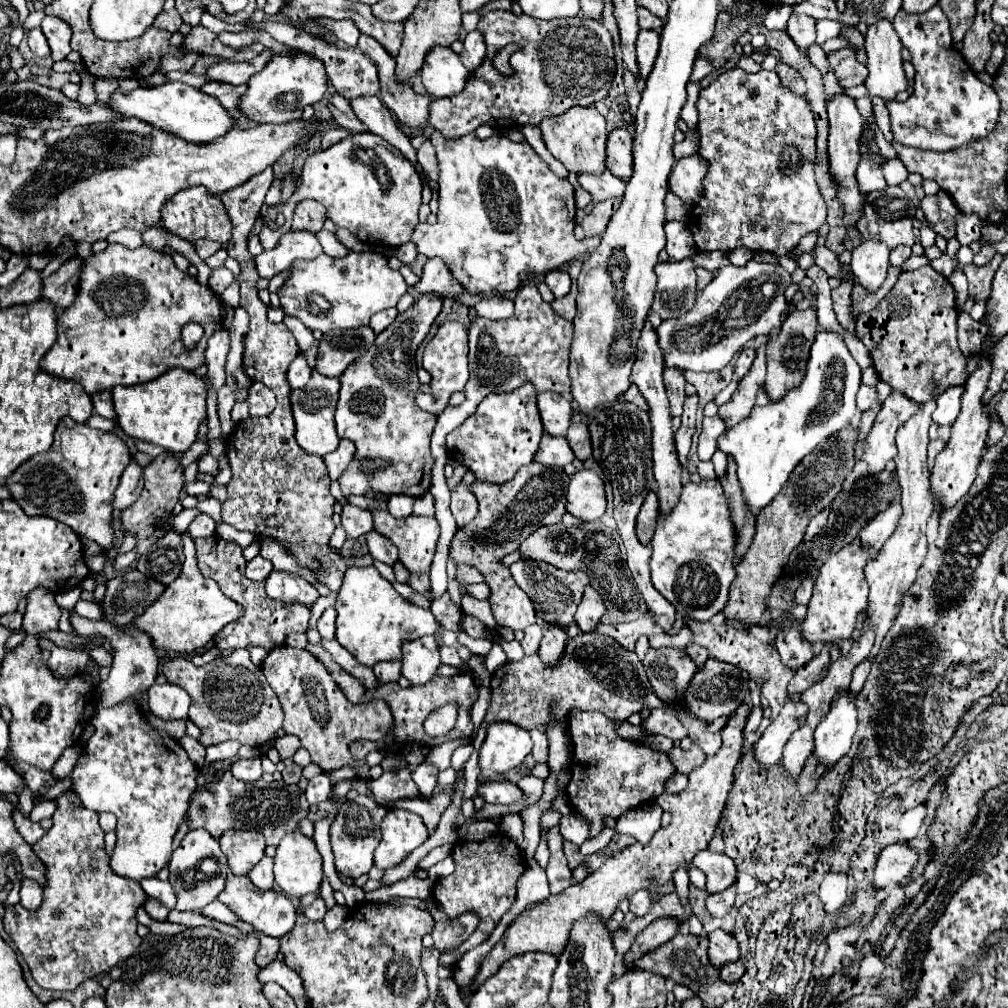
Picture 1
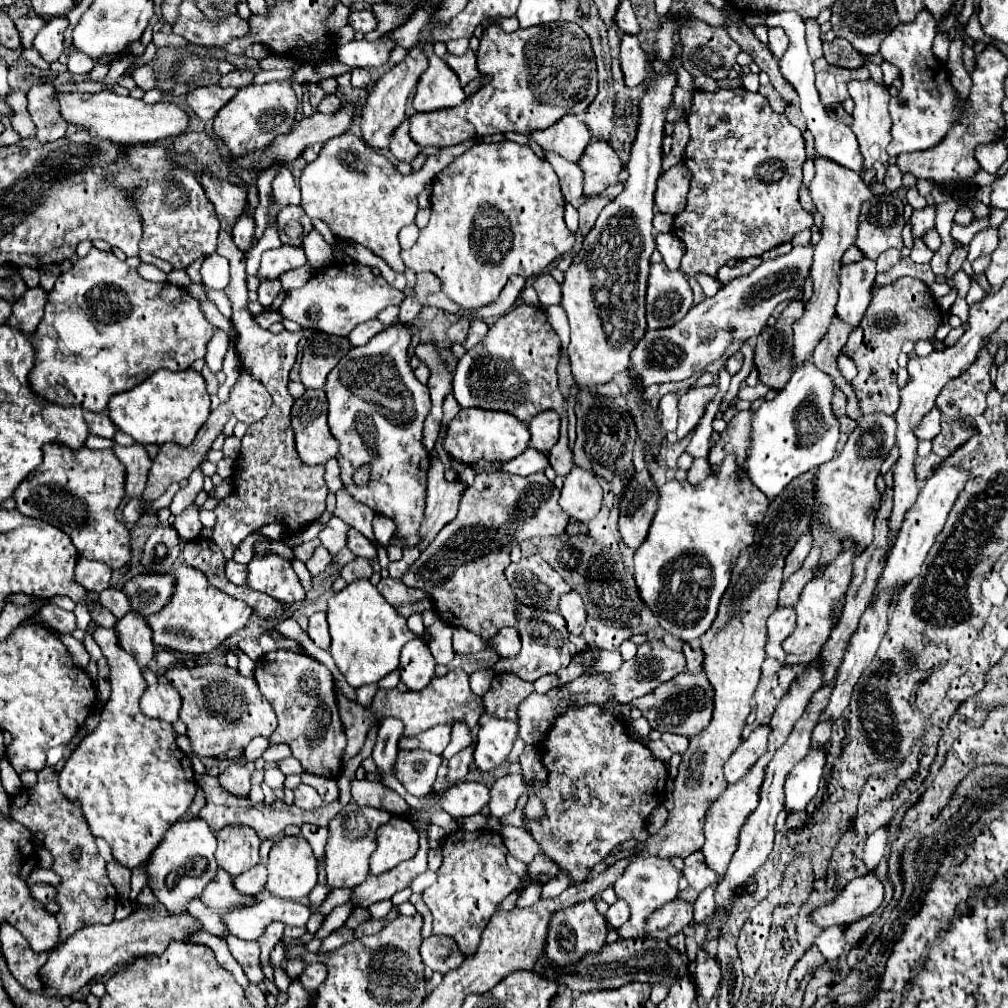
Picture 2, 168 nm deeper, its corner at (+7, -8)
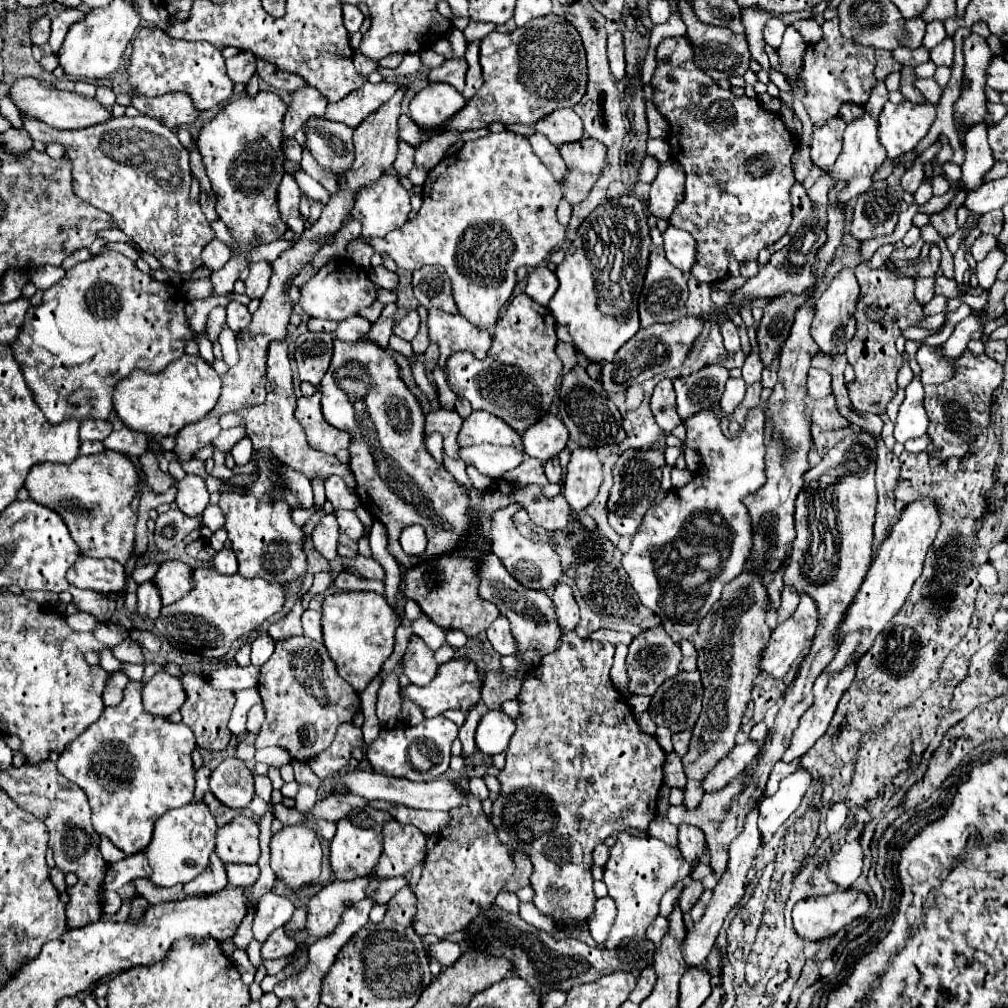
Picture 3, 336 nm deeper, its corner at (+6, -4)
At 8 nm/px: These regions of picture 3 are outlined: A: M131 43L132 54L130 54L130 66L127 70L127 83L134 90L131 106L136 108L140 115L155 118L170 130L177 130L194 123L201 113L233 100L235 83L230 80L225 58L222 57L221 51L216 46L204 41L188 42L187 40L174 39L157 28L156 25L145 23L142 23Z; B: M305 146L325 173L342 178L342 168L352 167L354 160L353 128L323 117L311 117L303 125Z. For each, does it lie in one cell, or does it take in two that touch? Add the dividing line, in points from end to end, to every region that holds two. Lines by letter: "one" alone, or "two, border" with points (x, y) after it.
A: two, border (133, 95), (153, 97), (168, 92), (182, 92), (191, 99), (191, 104), (200, 113)
B: one

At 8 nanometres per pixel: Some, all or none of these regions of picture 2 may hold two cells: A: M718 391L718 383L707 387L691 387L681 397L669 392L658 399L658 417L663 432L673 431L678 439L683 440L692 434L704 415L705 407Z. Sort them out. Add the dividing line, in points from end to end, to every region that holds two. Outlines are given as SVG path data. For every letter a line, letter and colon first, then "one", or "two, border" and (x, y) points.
A: two, border (679, 397), (677, 403), (678, 416), (674, 430)

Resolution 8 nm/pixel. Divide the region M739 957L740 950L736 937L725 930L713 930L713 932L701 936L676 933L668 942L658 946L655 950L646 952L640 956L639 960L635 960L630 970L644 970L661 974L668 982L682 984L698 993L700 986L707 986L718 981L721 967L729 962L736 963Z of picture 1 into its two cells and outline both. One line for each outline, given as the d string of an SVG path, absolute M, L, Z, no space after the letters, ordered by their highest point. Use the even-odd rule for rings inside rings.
M718 929L706 934L709 940L707 943L707 958L714 969L720 969L726 964L736 963L740 957L738 941L729 932Z
M676 933L673 938L658 946L655 950L646 952L640 956L639 960L632 963L631 971L650 971L661 974L670 983L682 984L693 992L698 993L700 986L707 986L717 982L720 976L720 969L714 969L707 958L707 943L709 943L706 934L694 936L693 934Z

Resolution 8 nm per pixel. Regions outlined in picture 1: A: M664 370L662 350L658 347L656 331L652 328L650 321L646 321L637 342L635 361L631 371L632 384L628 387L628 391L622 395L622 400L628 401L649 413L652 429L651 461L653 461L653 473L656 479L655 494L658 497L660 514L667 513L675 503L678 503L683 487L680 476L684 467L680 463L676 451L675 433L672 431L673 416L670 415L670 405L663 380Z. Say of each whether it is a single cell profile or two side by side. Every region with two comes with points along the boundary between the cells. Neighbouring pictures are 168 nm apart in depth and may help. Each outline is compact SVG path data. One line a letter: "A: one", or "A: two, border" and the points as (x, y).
A: two, border (632, 384), (638, 389), (639, 394), (644, 399), (647, 410)

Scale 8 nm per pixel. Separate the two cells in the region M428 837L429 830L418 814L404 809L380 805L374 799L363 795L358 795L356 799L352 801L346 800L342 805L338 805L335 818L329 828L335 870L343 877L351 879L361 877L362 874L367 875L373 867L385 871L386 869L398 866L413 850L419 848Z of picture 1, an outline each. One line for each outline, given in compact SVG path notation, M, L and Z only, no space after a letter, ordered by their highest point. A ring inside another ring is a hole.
M363 795L338 805L335 818L329 828L329 838L335 870L343 877L356 879L362 874L367 875L374 867L374 852L381 839L381 823L389 809L390 806L380 805L374 799Z
M390 808L381 823L381 839L374 852L374 867L385 871L402 863L429 837L421 816Z

